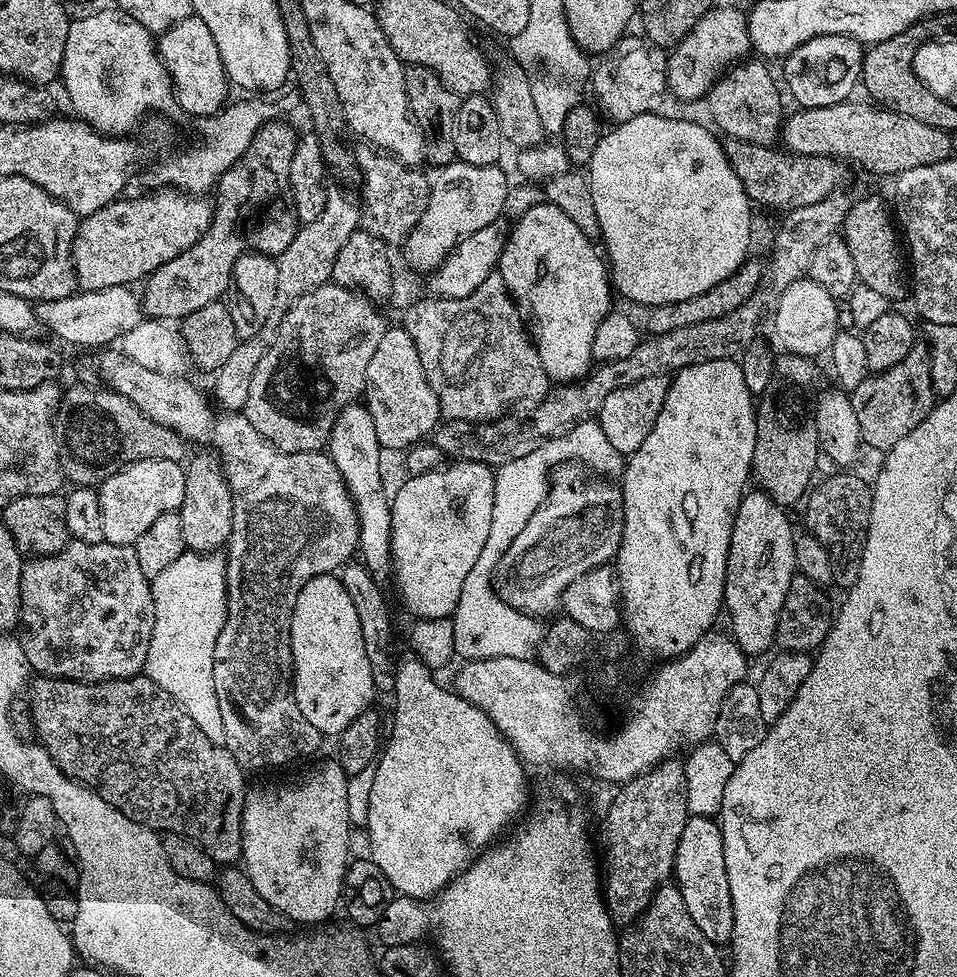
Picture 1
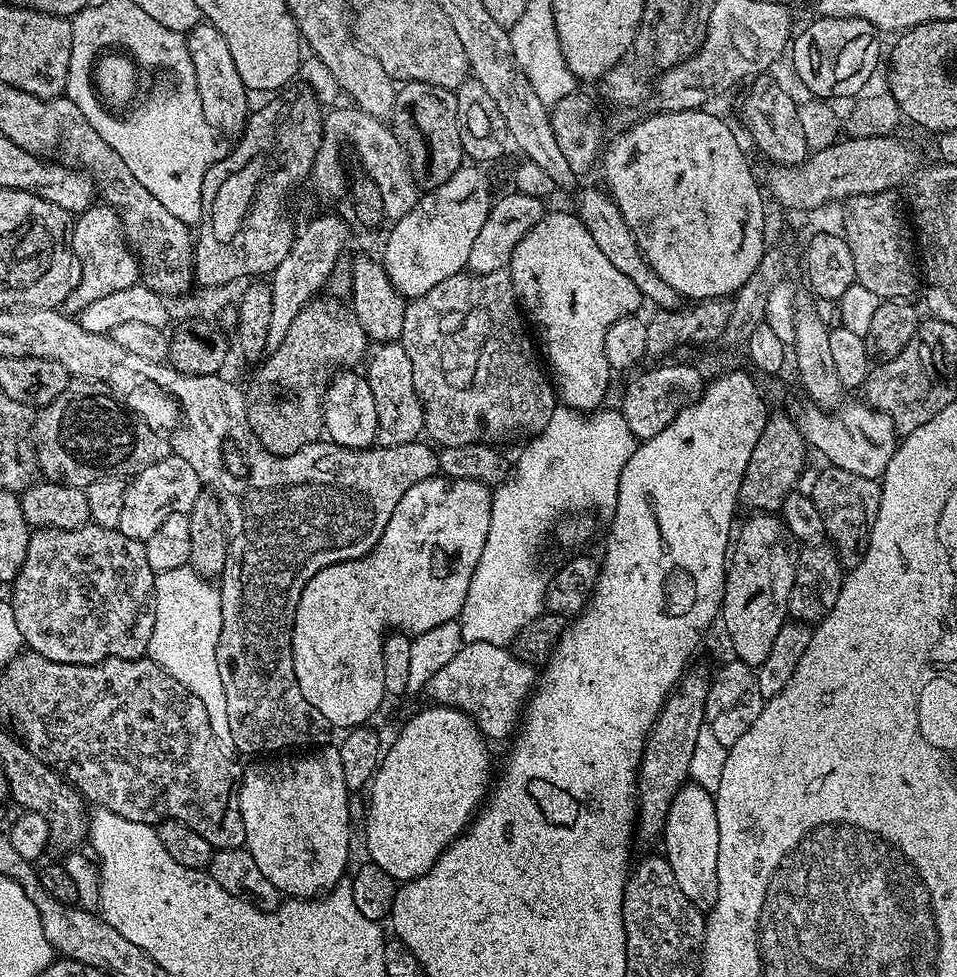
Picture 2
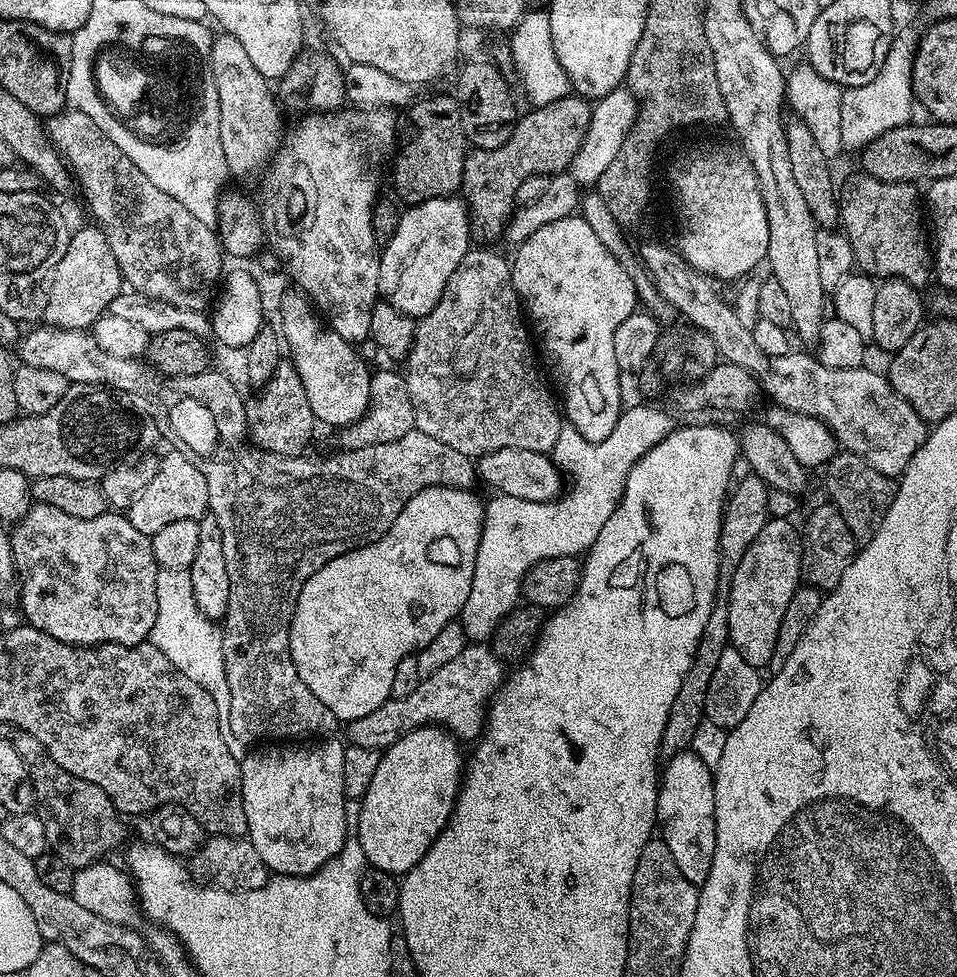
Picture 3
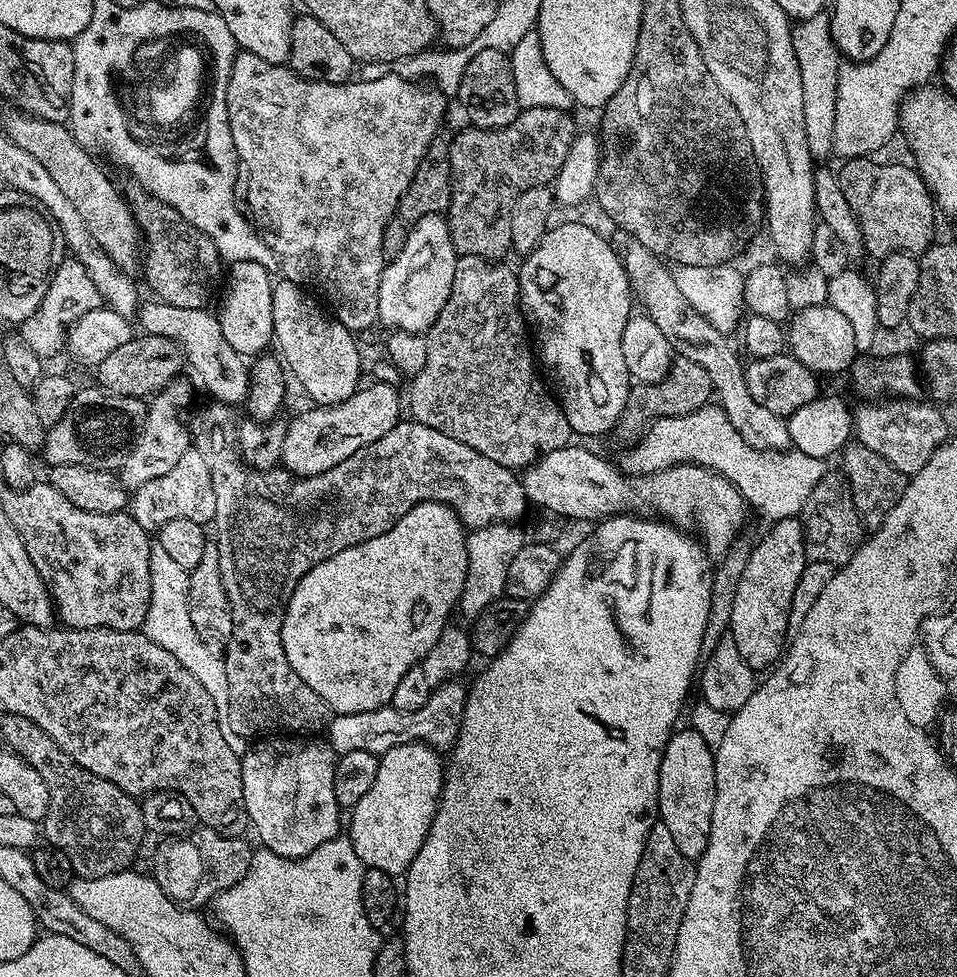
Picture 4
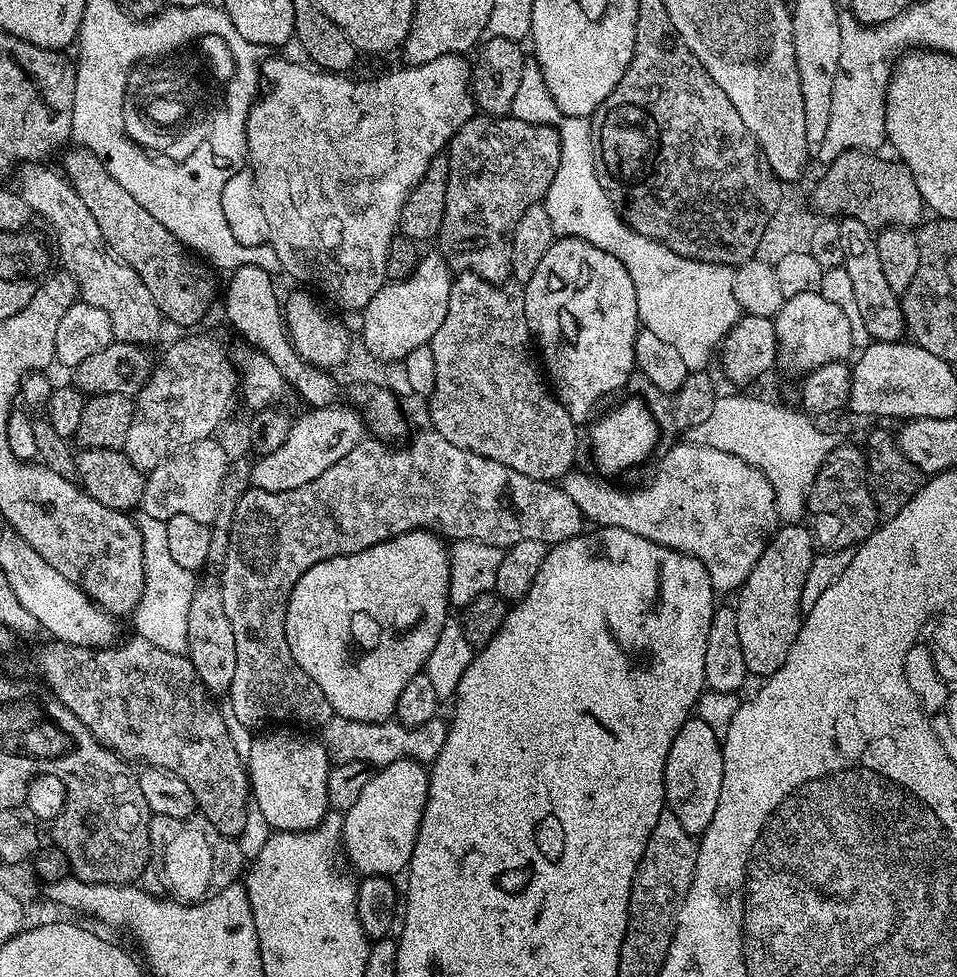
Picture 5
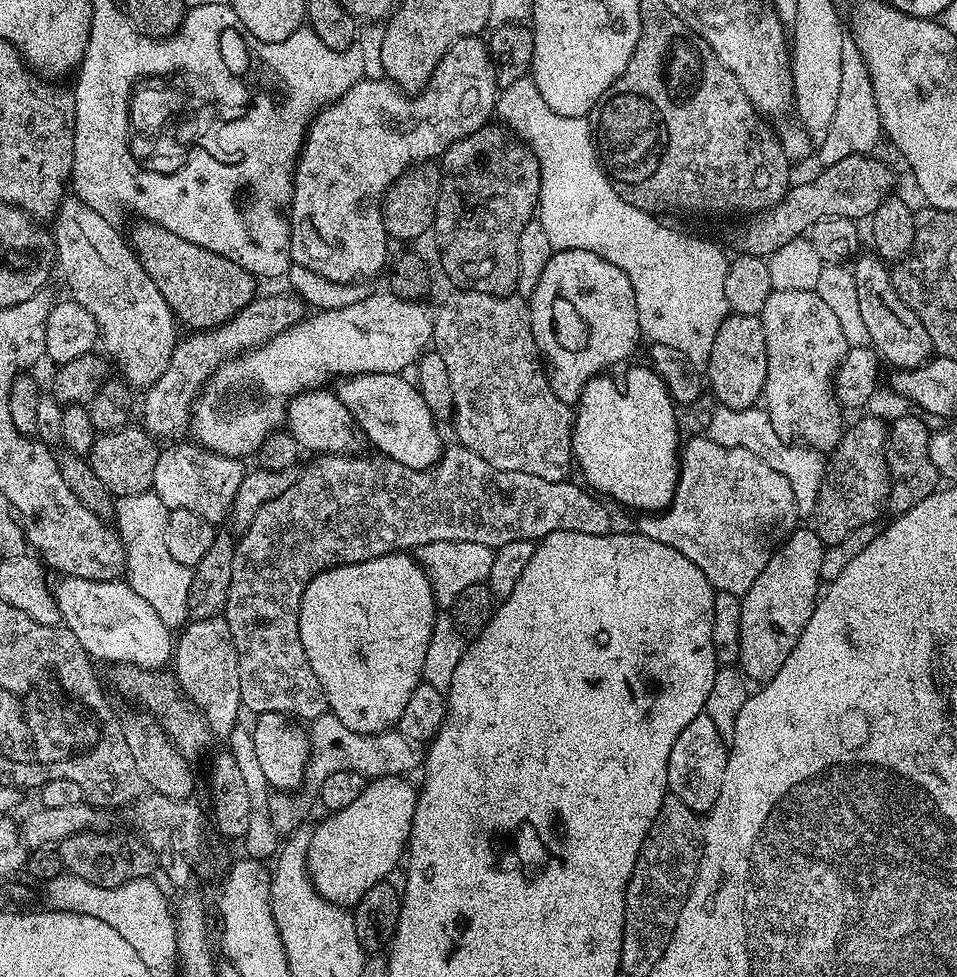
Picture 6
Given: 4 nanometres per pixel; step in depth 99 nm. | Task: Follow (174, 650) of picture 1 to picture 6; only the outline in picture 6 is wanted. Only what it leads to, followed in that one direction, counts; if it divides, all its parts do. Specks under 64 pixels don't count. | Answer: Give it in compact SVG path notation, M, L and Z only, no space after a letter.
M151 490L133 496L117 496L114 500L114 527L120 533L120 541L124 543L127 584L143 601L150 604L166 627L176 630L189 619L192 569L170 558L170 549L166 546L168 514L169 510L162 498L158 498L158 494Z

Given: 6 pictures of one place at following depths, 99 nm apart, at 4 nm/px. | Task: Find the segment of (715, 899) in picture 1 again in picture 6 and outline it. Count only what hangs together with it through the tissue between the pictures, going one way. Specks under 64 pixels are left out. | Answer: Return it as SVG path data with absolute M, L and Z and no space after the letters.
M701 714L687 726L682 726L682 734L678 734L674 746L670 746L668 759L668 790L678 797L690 810L706 814L718 802L718 794L722 790L722 778L726 774L729 745L718 734L714 721Z

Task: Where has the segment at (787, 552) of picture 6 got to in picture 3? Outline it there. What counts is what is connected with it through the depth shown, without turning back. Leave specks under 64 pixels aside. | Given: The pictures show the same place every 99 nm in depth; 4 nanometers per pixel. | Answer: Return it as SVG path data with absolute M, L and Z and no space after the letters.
M770 518L762 534L754 538L750 550L732 575L728 603L728 643L750 666L767 669L775 658L778 630L791 598L802 584L802 536L788 518Z

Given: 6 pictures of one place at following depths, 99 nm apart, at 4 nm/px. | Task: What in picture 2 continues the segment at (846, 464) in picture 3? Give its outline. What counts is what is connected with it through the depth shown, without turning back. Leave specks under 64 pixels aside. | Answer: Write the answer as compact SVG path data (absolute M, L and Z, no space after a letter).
M824 466L812 484L810 495L818 514L822 514L824 531L834 545L840 563L848 570L859 568L868 549L874 518L878 518L880 484L870 478L862 478L862 474L850 474L850 470Z

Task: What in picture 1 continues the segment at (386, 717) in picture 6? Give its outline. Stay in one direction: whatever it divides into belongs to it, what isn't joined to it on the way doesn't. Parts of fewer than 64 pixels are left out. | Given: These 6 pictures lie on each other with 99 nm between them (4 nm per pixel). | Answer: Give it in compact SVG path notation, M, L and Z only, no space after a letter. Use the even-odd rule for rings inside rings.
M457 459L435 468L433 472L408 476L405 484L391 497L392 505L392 572L396 588L404 595L404 604L421 620L449 618L462 598L462 582L470 574L486 538L490 535L490 518L494 518L493 469L473 460ZM332 574L315 576L310 578L310 582L306 582L306 586L302 586L302 590L298 594L298 602L294 602L290 638L292 639L292 697L296 699L298 710L302 710L302 718L306 718L308 727L316 728L325 737L339 737L340 732L346 730L346 726L350 726L350 722L354 722L354 718L358 718L358 714L369 711L371 704L368 703L371 702L372 696L377 695L374 674L370 674L370 658L366 658L366 646L362 643L362 624L358 622L358 610L354 610L354 602L350 600L350 594L346 594L339 578Z

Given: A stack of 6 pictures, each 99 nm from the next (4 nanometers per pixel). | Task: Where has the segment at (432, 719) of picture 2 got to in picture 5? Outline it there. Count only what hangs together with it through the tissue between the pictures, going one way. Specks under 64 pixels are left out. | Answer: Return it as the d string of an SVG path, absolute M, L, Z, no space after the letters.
M399 760L390 762L384 768L373 771L370 782L366 782L358 802L344 813L344 830L342 833L342 852L347 863L360 871L361 877L387 876L395 877L395 872L403 873L412 860L414 842L422 822L422 814L428 797L429 769L418 760Z

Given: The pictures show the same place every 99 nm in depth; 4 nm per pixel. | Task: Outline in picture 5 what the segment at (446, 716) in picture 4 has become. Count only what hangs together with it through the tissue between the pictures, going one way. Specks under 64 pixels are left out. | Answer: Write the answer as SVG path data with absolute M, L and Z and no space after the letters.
M334 714L330 722L322 725L322 732L324 732L322 743L329 757L337 764L361 760L373 769L379 770L390 762L418 760L421 764L428 766L438 758L442 746L446 746L448 720L440 719L433 718L425 724L419 724L417 728L407 728L395 719L382 722L358 722Z

